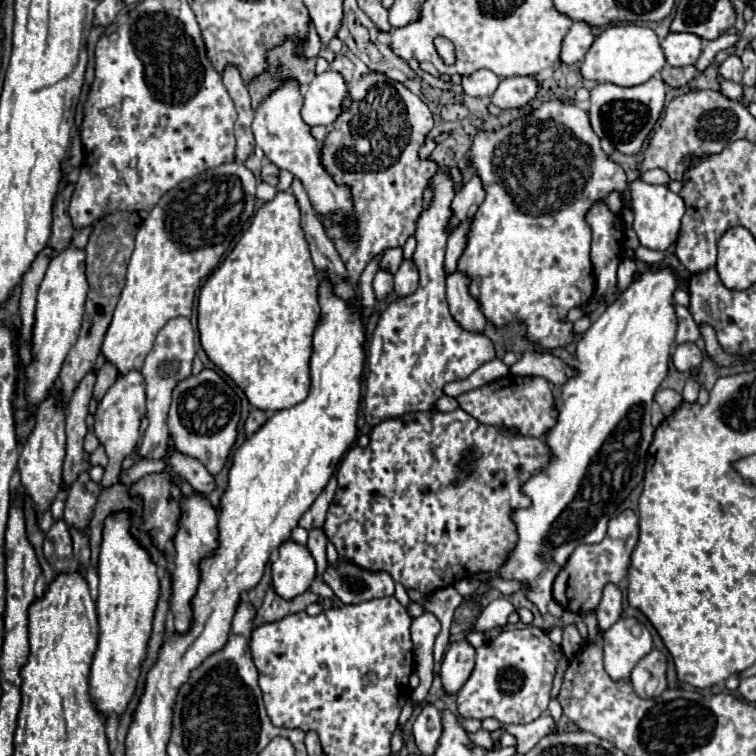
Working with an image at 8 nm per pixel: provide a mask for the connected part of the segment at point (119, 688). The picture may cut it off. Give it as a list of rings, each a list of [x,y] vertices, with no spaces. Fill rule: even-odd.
[[[124,508],[112,512],[104,520],[102,530],[102,546],[98,560],[100,584],[96,600],[100,640],[92,662],[90,694],[104,718],[112,712],[122,714],[134,694],[136,680],[140,676],[140,664],[146,658],[146,644],[152,632],[152,616],[160,594],[156,564],[152,562],[150,552],[130,534],[130,526],[132,510]]]

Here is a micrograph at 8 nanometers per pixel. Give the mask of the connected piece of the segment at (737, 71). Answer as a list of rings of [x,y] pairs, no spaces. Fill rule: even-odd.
[[[732,54],[730,58],[726,58],[726,60],[720,64],[718,72],[720,72],[726,80],[740,82],[740,80],[742,80],[742,72],[744,72],[744,68],[742,68],[742,60],[740,60],[736,54]]]

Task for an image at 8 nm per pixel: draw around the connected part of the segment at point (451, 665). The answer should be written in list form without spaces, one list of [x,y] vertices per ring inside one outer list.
[[[466,640],[450,644],[450,648],[444,654],[440,672],[444,692],[456,696],[458,688],[466,684],[472,670],[474,670],[474,648]]]

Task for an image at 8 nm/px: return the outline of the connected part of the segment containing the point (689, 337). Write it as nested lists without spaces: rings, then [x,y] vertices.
[[[674,306],[676,308],[676,316],[678,316],[678,334],[676,334],[676,344],[684,344],[684,342],[700,342],[702,334],[696,326],[696,322],[692,320],[692,314],[688,312],[686,306]]]

